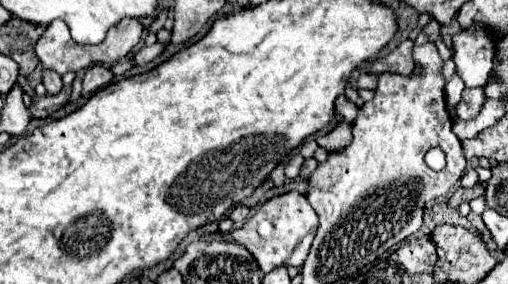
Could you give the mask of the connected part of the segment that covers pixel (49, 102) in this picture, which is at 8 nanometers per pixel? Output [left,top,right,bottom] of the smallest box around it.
[31,87,71,119]

